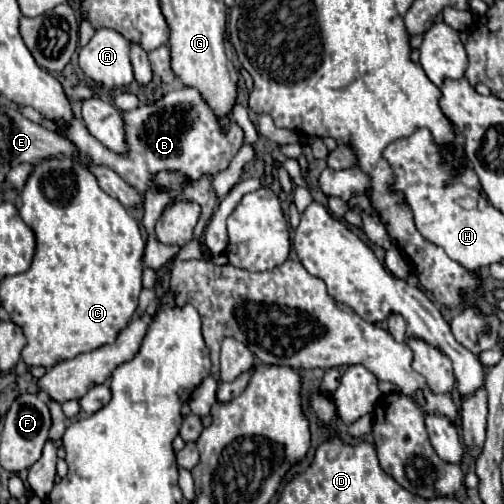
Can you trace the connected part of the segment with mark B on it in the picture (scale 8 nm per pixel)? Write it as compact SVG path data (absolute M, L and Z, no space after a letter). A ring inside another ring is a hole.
M180 85L178 91L166 93L158 103L152 105L142 105L134 111L122 113L126 131L128 131L128 145L130 153L126 157L116 155L108 151L100 141L96 141L88 129L74 117L68 125L60 119L48 119L42 113L34 111L32 107L20 107L18 109L26 119L40 123L42 127L62 133L70 141L74 141L84 155L88 155L94 163L108 165L114 169L124 181L128 181L132 187L138 191L148 191L154 187L152 179L158 171L180 171L186 173L190 181L200 179L204 173L220 173L228 167L232 157L238 153L242 147L242 129L232 121L228 131L222 131L216 115L212 115L210 107L200 99L200 93L192 87ZM178 113L178 121L176 121ZM66 127L66 129L64 129Z

